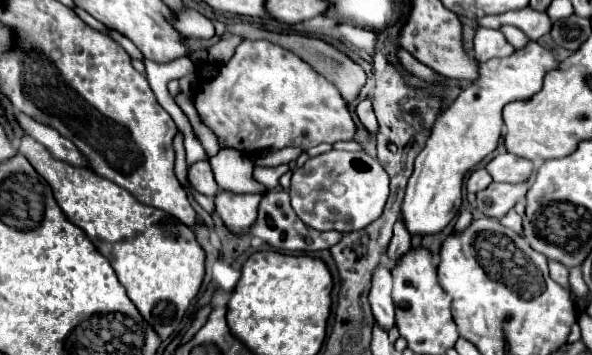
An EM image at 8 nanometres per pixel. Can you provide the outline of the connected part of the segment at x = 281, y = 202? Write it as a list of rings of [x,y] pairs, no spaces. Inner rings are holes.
[[[266,191],[262,195],[260,207],[258,207],[258,217],[250,225],[248,233],[252,237],[260,237],[264,243],[268,243],[274,249],[296,251],[296,253],[314,253],[314,251],[322,251],[322,249],[330,249],[342,237],[340,231],[316,231],[316,229],[310,229],[308,225],[304,225],[296,217],[296,213],[290,205],[290,195],[286,191]]]

